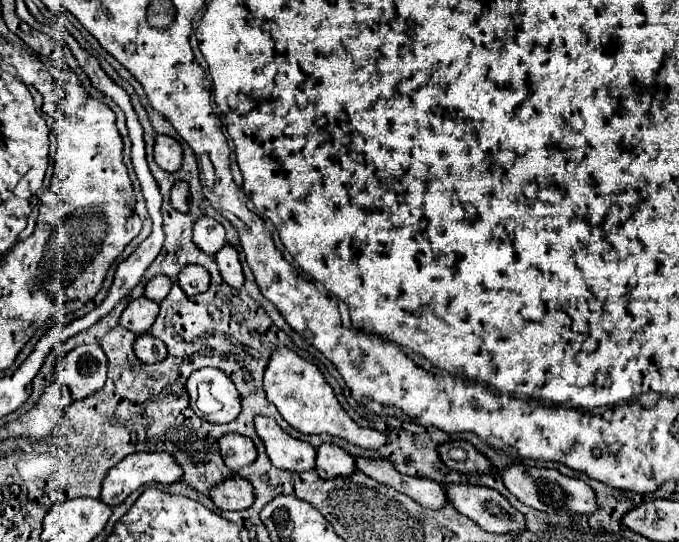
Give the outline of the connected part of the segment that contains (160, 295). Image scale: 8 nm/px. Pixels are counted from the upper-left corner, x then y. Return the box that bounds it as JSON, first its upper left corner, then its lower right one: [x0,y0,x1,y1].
[145,274,173,302]

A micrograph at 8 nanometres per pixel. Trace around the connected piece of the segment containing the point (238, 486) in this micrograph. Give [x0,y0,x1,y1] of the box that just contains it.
[209,476,255,510]

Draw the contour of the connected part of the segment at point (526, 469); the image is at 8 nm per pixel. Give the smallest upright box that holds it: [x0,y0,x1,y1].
[501,462,597,514]

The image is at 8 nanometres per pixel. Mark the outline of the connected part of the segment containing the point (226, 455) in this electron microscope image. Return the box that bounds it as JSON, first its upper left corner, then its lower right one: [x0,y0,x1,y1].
[219,432,257,472]

